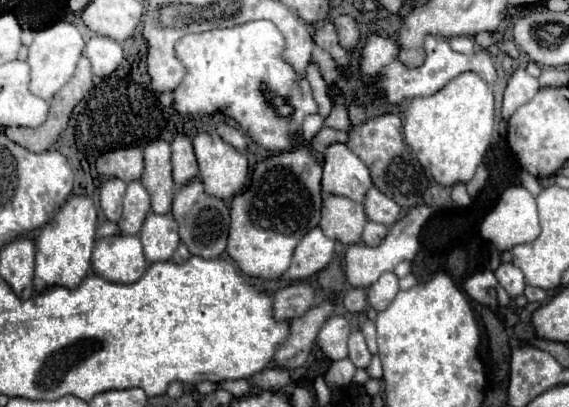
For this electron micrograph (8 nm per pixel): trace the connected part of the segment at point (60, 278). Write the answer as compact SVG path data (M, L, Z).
M72 196L54 214L50 224L46 224L36 238L36 268L34 268L34 290L44 292L50 286L76 288L86 272L90 270L90 256L94 248L96 234L96 208L88 196Z

